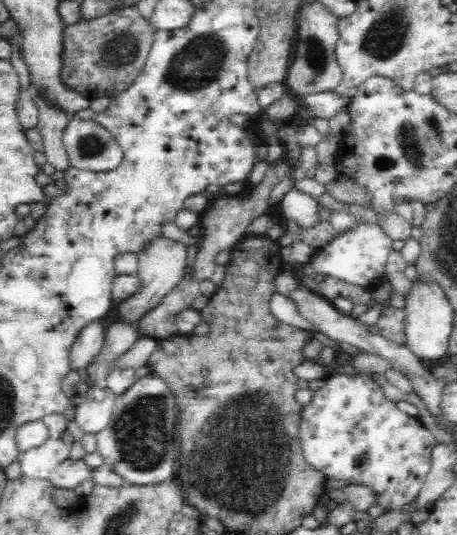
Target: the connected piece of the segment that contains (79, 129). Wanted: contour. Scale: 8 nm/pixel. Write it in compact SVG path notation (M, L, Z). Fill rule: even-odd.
M71 119L63 135L69 167L102 173L120 166L122 149L112 135L94 121Z

